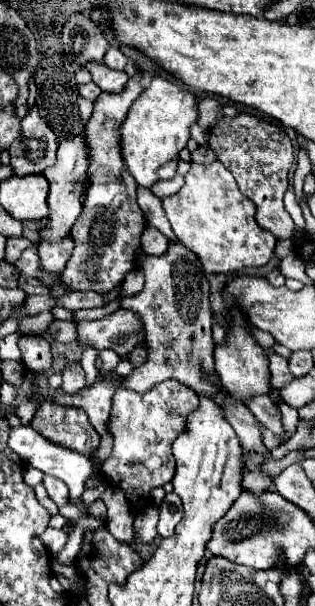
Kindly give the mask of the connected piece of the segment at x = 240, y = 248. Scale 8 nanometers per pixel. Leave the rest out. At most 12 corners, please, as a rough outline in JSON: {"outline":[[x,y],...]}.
{"outline":[[219,160],[163,200],[207,274],[265,266],[275,236]]}

